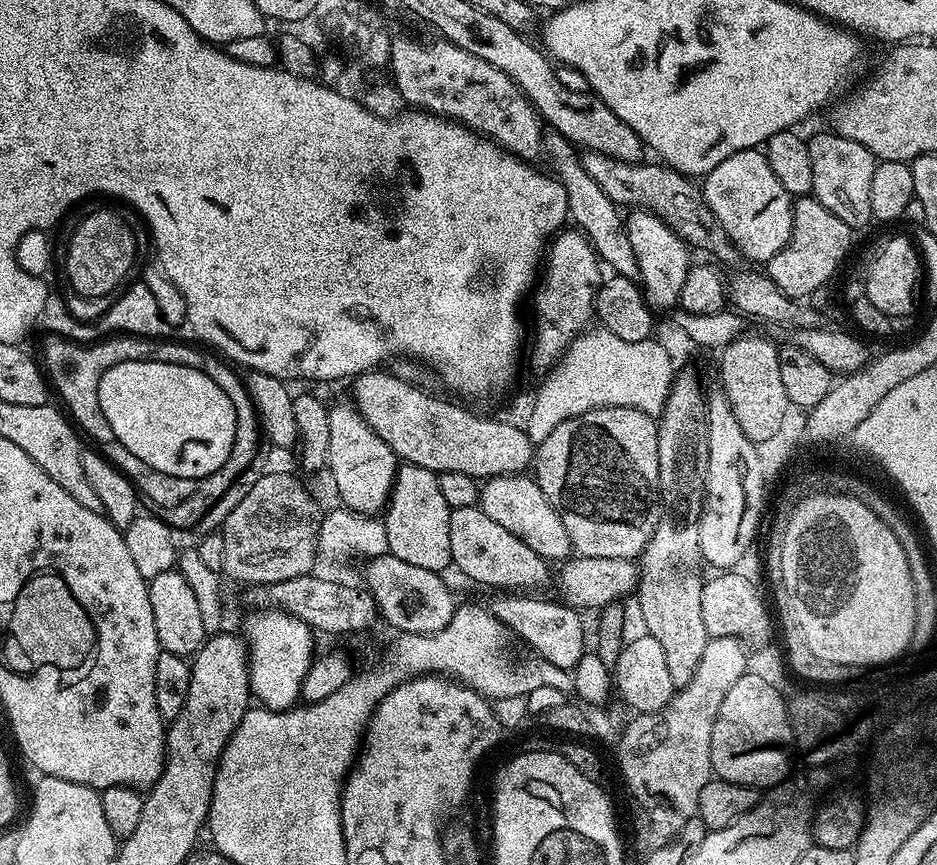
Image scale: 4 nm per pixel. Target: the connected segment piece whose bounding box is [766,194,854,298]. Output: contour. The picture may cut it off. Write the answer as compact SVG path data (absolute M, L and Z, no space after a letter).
M809 194L795 197L792 201L792 233L782 250L766 262L766 275L793 298L808 298L812 292L825 287L828 279L840 268L848 247L852 244L854 229L846 226L842 218L830 214L822 202Z

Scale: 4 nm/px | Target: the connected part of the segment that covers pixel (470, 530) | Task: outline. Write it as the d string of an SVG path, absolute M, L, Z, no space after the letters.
M479 506L453 508L450 514L450 554L452 564L468 580L496 590L536 590L548 580L549 561L544 560L522 538L486 518Z

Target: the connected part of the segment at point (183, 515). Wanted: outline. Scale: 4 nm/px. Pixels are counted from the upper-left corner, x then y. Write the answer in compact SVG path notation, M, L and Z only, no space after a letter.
M210 354L207 355L206 364L202 370L221 387L222 392L226 394L234 406L235 410L235 430L234 430L234 445L231 446L230 456L226 458L226 462L207 478L197 481L197 484L191 494L187 493L184 499L176 503L172 507L168 507L161 511L161 520L168 527L175 531L186 530L194 527L214 506L214 504L227 492L232 482L242 475L248 466L255 460L260 448L260 440L262 444L262 430L259 426L259 416L256 415L256 408L253 406L252 399L249 396L245 381L230 368L229 363L226 363L221 357Z

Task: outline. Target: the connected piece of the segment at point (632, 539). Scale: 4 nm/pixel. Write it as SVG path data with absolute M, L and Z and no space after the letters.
M599 408L562 422L535 449L534 478L562 518L562 526L566 526L566 534L570 534L570 542L579 555L635 561L644 553L662 518L656 426L657 421L642 410Z

